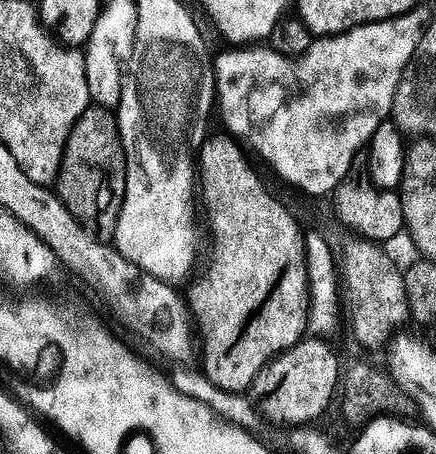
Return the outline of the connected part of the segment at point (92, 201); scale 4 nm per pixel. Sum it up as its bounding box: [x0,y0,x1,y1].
[55,104,119,226]

